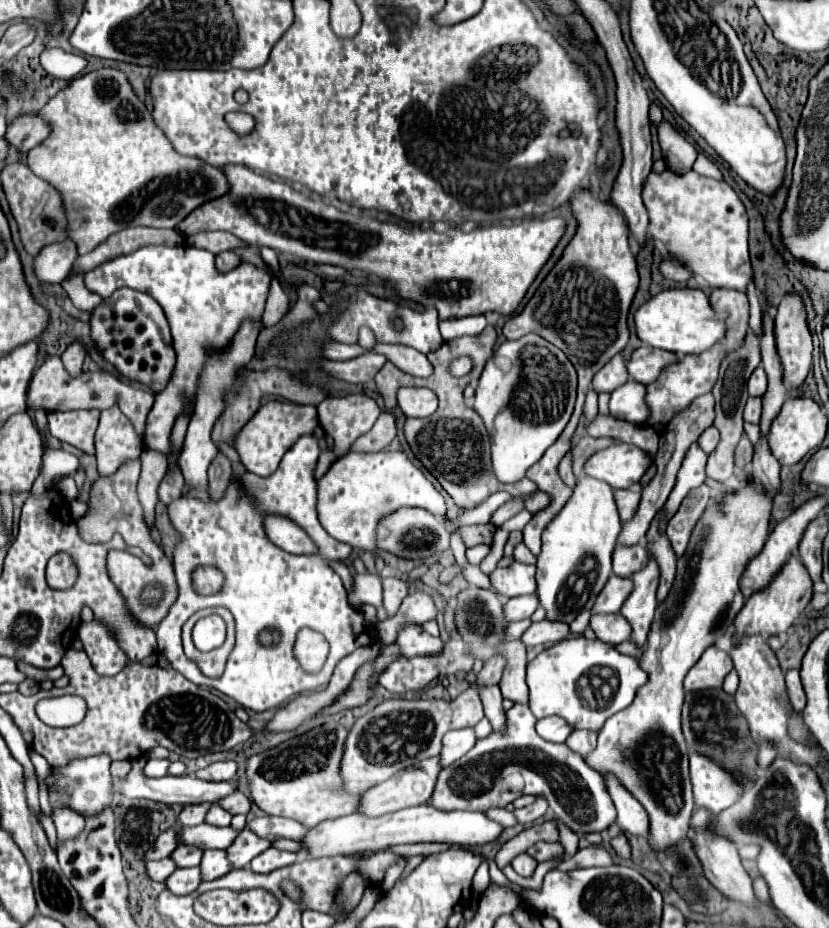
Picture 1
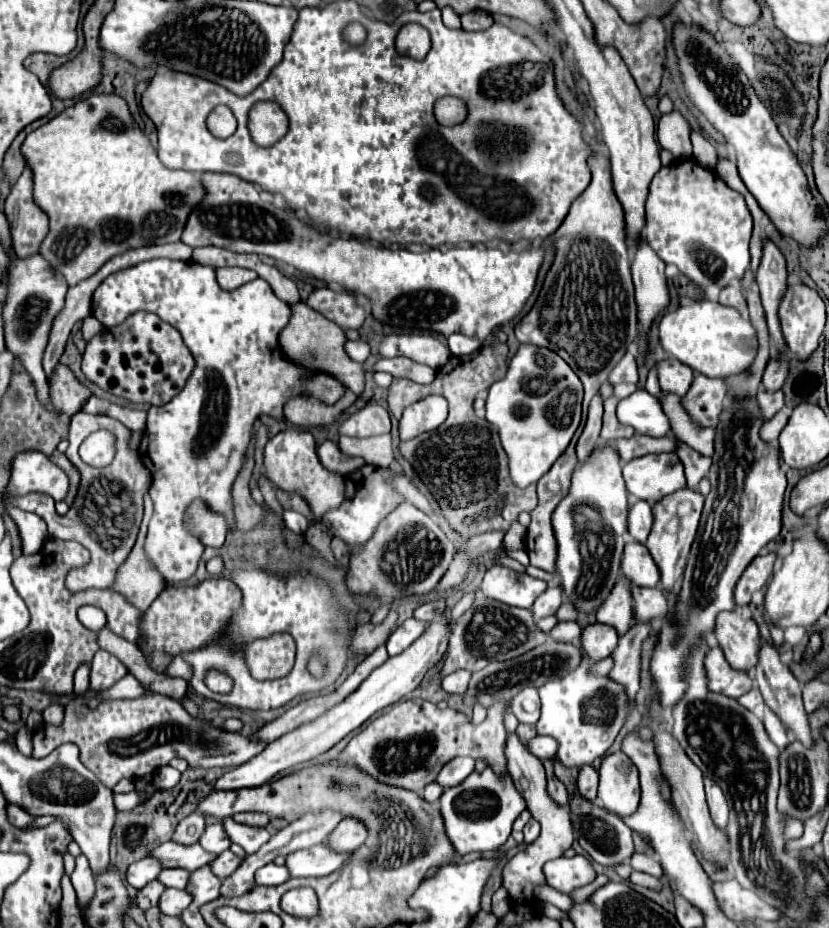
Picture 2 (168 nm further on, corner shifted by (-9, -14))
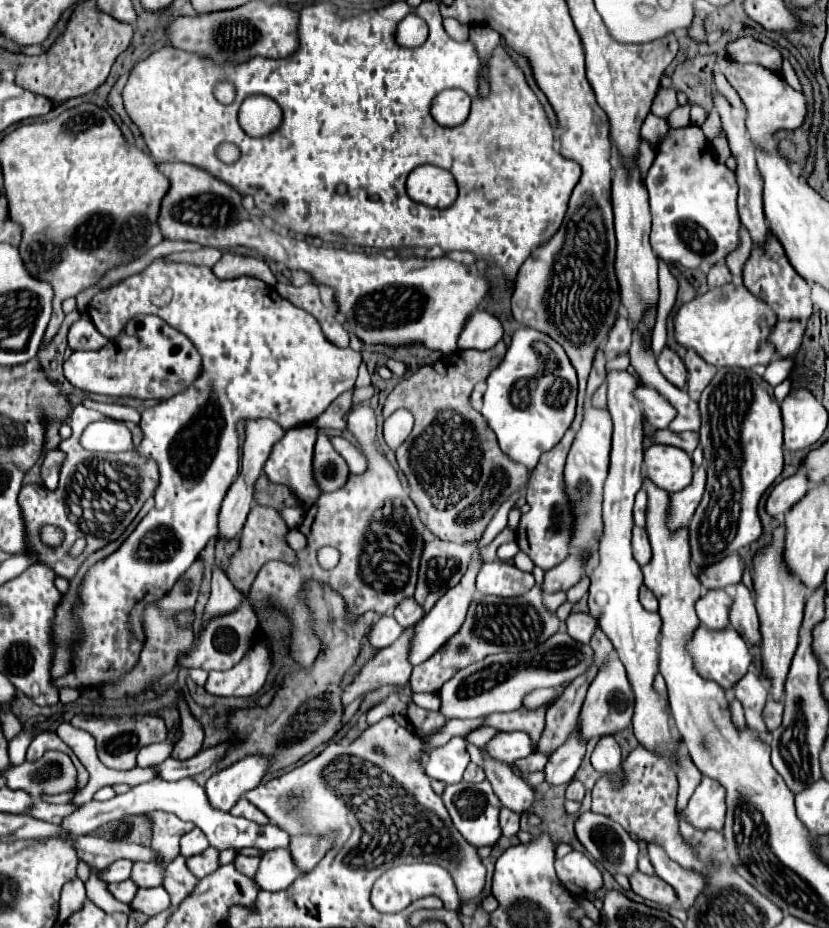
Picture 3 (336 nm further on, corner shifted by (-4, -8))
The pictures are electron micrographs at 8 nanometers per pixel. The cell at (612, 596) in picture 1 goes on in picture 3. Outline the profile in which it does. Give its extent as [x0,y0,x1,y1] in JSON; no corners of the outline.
[639,585,659,611]

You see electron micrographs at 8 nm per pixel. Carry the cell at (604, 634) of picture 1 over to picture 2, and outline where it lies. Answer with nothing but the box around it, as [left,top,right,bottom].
[582,625,618,661]

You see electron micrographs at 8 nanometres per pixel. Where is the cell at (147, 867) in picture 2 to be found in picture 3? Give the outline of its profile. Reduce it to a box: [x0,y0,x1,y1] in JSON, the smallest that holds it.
[99,859,133,883]

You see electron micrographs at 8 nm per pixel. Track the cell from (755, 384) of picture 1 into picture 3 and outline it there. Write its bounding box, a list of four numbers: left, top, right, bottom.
[771,321,803,357]

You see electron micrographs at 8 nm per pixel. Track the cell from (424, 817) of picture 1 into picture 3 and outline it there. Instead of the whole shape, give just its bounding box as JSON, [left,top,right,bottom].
[253,849,299,891]

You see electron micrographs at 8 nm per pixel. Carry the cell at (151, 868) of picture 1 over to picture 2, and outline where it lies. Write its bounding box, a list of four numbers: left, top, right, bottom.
[136,881,166,909]

